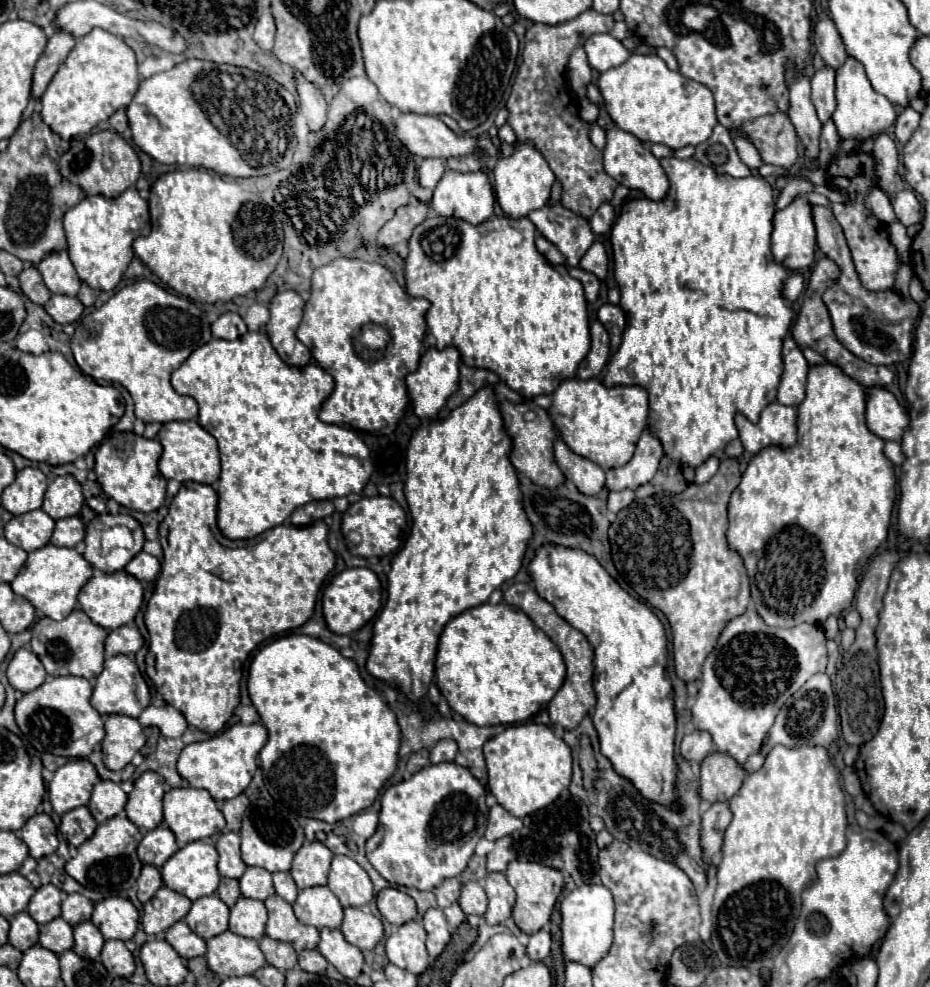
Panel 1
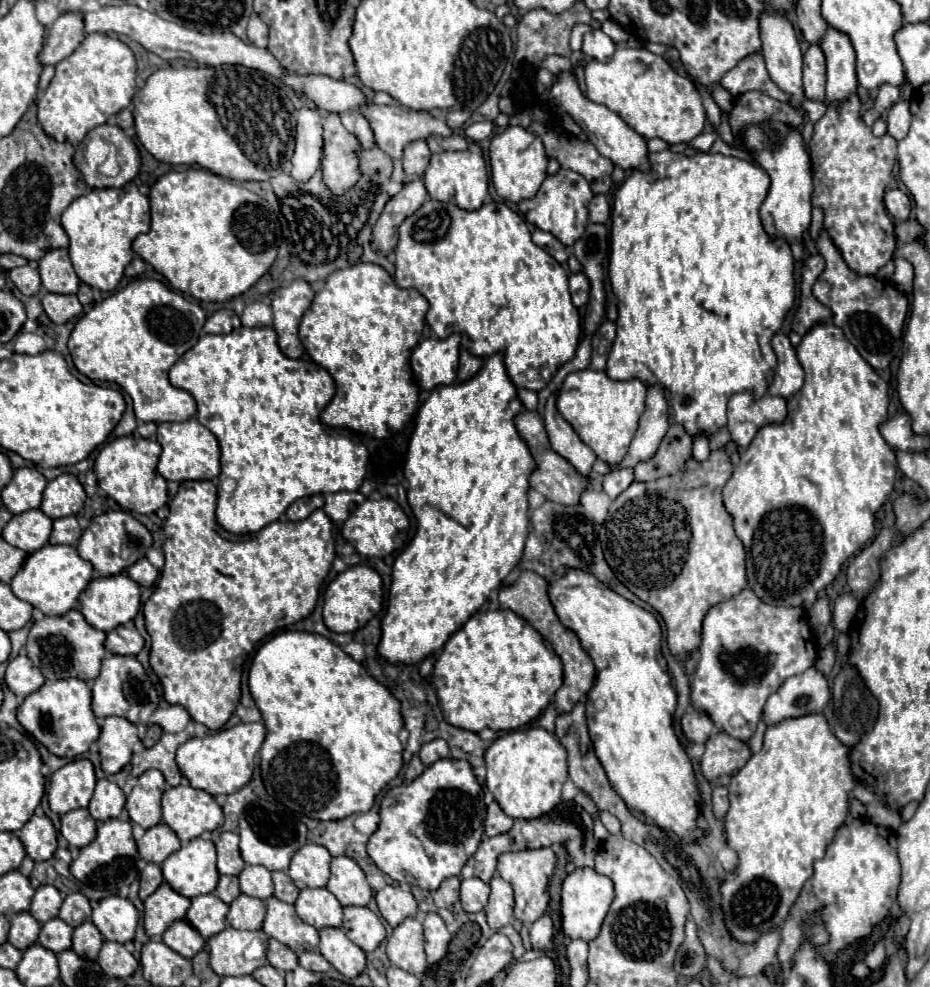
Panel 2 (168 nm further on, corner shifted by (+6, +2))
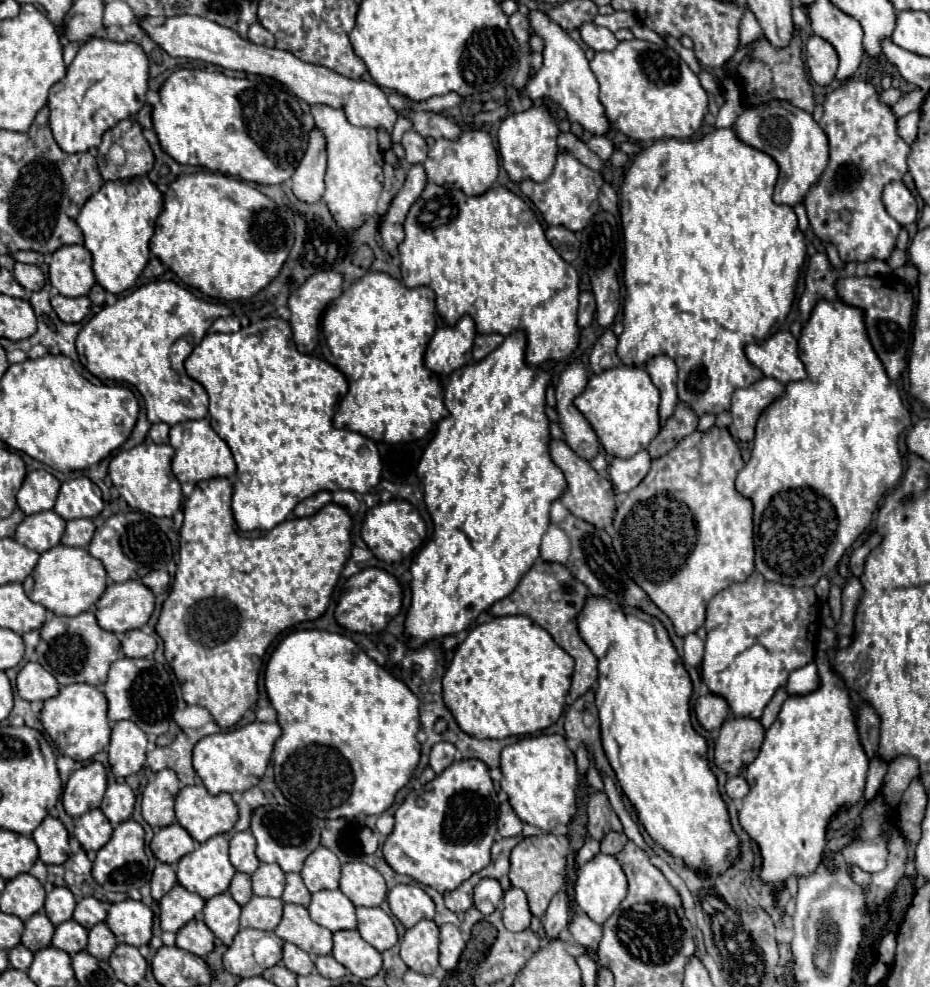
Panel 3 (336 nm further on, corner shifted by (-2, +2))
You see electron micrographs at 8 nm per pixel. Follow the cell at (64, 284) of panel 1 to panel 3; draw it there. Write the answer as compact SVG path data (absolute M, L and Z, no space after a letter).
M61 246L57 252L53 252L53 260L49 264L49 282L63 296L87 296L95 284L91 264L91 252L85 246Z

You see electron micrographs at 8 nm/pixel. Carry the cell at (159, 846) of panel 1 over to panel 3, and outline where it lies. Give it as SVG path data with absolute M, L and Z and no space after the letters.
M179 822L161 828L151 840L151 850L157 856L157 860L171 866L175 866L177 860L183 858L185 854L193 852L193 848L195 848L195 840Z

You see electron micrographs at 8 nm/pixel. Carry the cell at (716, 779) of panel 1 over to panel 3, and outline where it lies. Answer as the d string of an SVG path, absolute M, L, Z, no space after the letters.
M727 718L715 742L715 764L729 776L743 770L757 758L765 730L757 718Z

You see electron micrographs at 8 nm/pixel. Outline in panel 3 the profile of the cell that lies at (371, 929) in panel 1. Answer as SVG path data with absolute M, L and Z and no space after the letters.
M357 908L357 920L361 938L375 946L379 952L385 952L397 944L397 928L391 916L385 914L381 908Z

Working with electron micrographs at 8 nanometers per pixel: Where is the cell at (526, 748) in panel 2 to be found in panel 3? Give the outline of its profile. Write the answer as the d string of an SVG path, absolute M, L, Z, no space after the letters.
M559 734L527 736L507 746L501 752L501 772L503 772L501 788L507 792L513 810L523 822L537 826L545 832L551 832L559 824L571 822L575 814L579 776L575 754L569 750L563 736Z

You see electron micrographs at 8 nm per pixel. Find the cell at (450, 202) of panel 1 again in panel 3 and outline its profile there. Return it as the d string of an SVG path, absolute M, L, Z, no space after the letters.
M479 130L479 132L463 132L457 140L435 140L435 144L429 148L423 168L431 182L439 186L447 184L459 188L467 196L479 196L481 192L487 192L497 180L499 160L489 132Z

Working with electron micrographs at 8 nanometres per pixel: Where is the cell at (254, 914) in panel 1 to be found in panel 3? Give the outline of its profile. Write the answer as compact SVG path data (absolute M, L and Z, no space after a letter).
M253 896L241 912L241 928L275 930L283 916L283 902L279 898Z

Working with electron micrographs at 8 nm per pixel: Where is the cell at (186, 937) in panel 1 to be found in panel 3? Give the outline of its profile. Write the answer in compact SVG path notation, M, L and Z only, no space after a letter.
M193 918L177 932L177 948L183 948L201 958L205 958L213 950L213 940L213 932L201 918Z

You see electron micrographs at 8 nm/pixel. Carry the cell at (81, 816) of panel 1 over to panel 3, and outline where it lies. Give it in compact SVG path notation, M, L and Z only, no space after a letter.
M91 810L75 820L75 838L85 850L99 850L109 842L109 836L113 834L113 826L109 820L105 820L105 814L101 810Z

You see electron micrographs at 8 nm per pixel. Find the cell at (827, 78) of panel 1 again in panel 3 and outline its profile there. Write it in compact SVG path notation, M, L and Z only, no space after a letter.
M813 34L813 36L809 36L805 50L807 50L807 68L809 68L811 78L817 84L827 86L835 78L837 64L839 64L835 48L821 36Z

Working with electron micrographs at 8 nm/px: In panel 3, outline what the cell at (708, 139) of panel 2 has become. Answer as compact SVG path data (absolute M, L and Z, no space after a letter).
M771 100L759 106L747 108L737 118L735 130L745 144L773 156L775 162L779 164L779 182L773 194L773 200L777 204L789 204L789 206L799 204L827 166L829 146L827 146L827 136L823 128L813 120L809 112L789 102Z

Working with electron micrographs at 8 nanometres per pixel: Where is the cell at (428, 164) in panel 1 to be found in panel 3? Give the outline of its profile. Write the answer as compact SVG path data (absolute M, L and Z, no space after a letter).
M407 130L401 138L401 144L405 148L405 158L409 164L423 164L423 160L427 158L427 152L429 152L429 146L425 144L423 136L419 136L413 130Z

